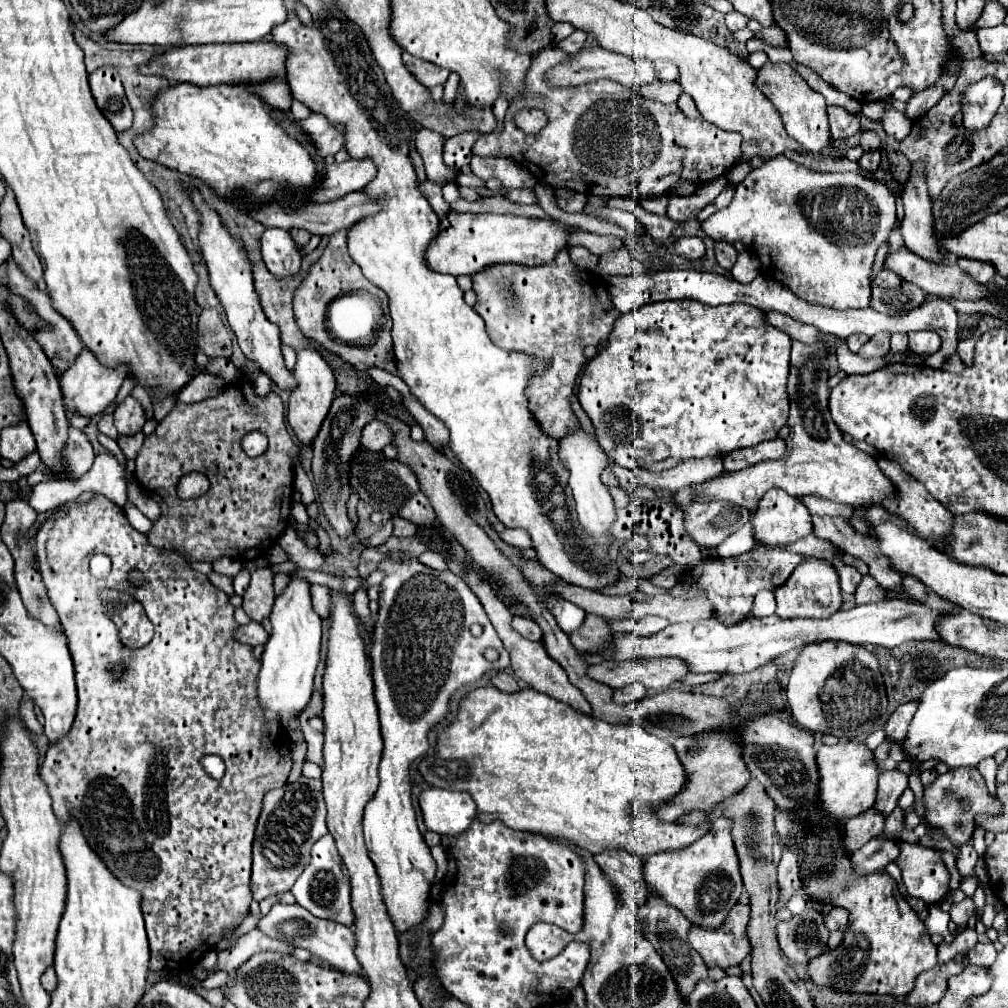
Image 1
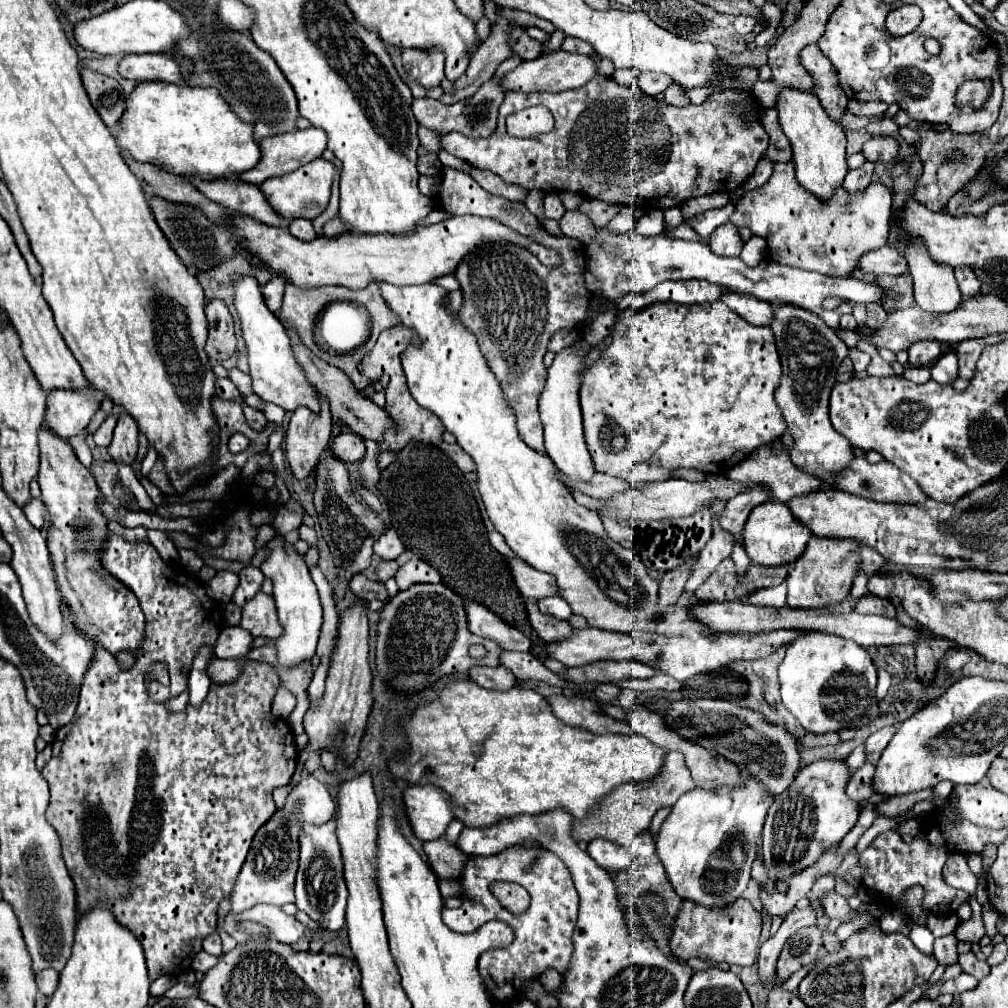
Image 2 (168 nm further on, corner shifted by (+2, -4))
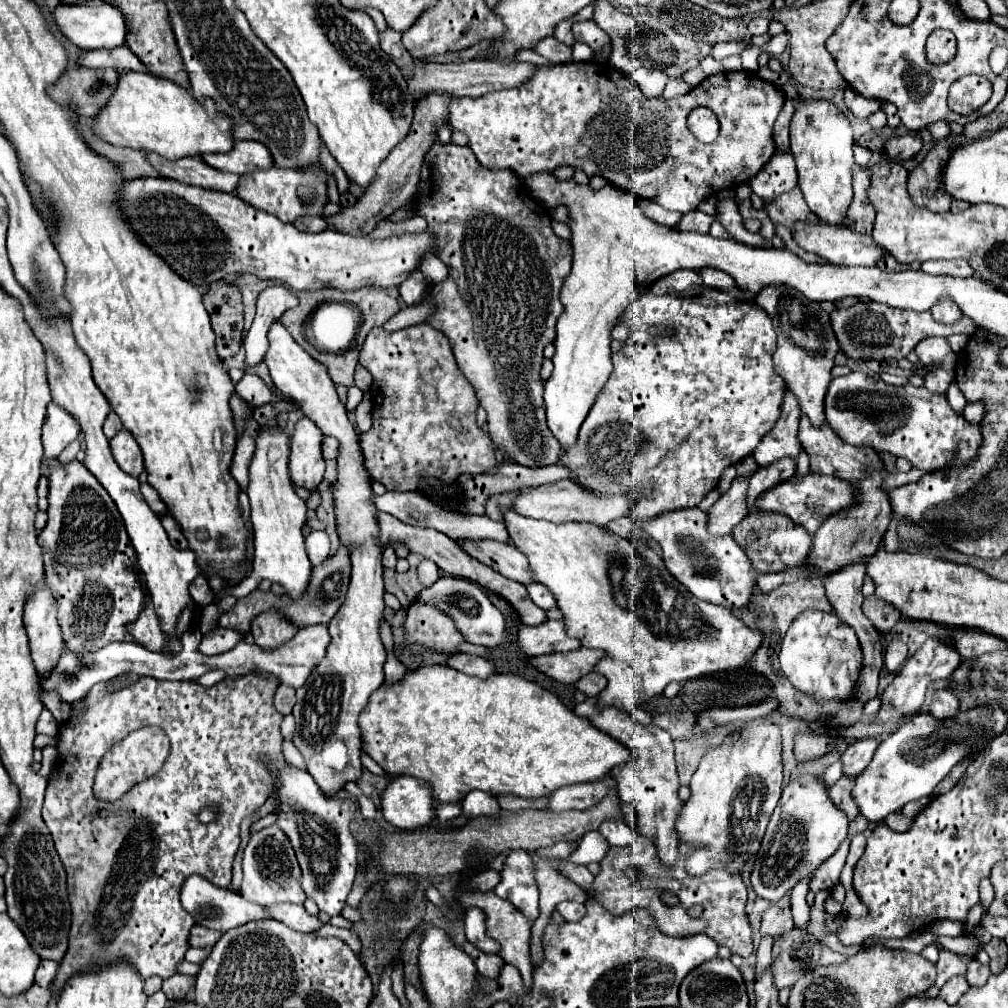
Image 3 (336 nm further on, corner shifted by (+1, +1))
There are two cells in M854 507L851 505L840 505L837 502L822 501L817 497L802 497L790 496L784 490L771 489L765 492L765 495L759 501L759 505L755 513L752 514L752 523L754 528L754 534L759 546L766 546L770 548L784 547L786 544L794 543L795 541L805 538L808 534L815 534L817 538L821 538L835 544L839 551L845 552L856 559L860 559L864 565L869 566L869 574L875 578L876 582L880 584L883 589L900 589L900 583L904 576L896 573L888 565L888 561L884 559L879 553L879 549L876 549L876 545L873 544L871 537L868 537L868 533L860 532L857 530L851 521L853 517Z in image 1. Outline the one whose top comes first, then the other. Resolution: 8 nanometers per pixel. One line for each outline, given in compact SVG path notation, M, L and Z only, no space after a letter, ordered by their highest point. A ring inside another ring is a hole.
M771 489L765 492L759 501L757 510L752 514L751 521L759 546L784 547L786 544L794 543L812 533L811 513L807 511L805 503L800 498L790 496L781 489Z
M802 497L801 500L807 506L807 511L811 513L812 518L812 533L817 538L821 538L835 544L839 551L845 552L856 559L860 559L864 565L869 566L869 574L875 578L876 582L880 584L883 589L900 589L900 583L904 576L896 573L888 565L888 561L884 559L873 544L871 537L868 533L860 532L857 530L851 521L853 517L854 507L851 505L840 505L837 502L822 501L817 497Z

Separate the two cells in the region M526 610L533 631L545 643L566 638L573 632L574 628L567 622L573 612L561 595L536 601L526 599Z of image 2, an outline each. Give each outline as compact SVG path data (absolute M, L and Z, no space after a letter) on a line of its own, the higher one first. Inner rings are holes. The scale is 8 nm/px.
M561 595L548 596L537 601L537 607L542 614L554 616L558 620L567 621L573 614L569 604Z
M526 599L526 610L533 631L545 643L566 638L573 632L574 628L567 621L542 614L537 607L537 601L533 599Z

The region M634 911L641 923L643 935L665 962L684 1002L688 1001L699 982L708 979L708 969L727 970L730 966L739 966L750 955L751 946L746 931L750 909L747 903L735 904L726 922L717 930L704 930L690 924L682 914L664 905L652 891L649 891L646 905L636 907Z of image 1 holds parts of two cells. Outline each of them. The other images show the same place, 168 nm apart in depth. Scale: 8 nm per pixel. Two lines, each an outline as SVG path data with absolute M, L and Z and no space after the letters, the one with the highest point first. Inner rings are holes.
M649 891L646 905L636 907L634 911L641 923L643 935L660 954L660 958L665 962L677 985L677 992L681 995L681 999L687 1002L695 986L698 986L699 982L704 979L708 979L708 968L705 962L689 943L688 934L690 934L692 924L682 914L664 905L664 902L660 901L652 891Z
M738 903L717 930L691 926L689 943L700 954L708 969L727 970L730 966L739 966L750 955L751 946L746 931L749 918L748 904Z

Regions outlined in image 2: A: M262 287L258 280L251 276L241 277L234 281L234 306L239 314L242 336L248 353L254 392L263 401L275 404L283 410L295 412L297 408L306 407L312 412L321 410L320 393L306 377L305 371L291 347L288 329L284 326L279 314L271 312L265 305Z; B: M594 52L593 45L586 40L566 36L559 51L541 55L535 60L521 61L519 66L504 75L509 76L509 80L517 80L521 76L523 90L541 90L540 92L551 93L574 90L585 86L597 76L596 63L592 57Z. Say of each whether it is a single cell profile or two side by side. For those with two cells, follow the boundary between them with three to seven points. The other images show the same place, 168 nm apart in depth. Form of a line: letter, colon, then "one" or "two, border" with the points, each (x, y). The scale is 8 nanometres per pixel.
A: one
B: two, border (561, 49), (576, 53), (591, 55)

